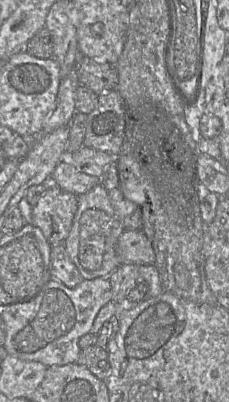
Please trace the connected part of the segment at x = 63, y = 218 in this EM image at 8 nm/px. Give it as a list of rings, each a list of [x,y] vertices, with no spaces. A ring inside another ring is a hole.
[[[48,183],[42,197],[32,208],[32,222],[35,227],[39,228],[50,245],[63,244],[67,238],[78,208],[78,196],[63,191],[58,186]]]

